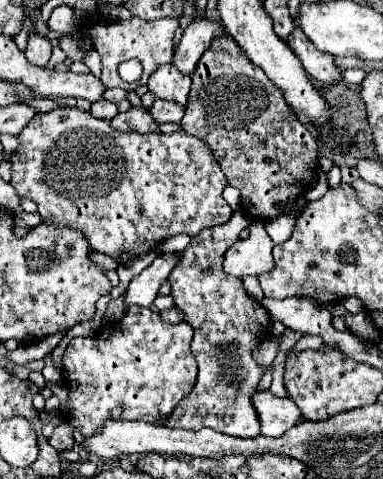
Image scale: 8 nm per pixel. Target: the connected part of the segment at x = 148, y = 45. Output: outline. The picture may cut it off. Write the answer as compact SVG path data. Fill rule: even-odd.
M86 16L86 20L80 26L80 32L92 42L92 48L102 58L102 82L106 88L124 88L124 90L136 90L138 86L144 86L152 72L158 70L158 66L172 62L174 52L174 32L178 28L178 18L160 18L160 20L140 20L138 16L130 16L128 20L110 20L104 16ZM136 58L144 66L144 74L138 82L128 84L118 76L118 64L124 60Z

